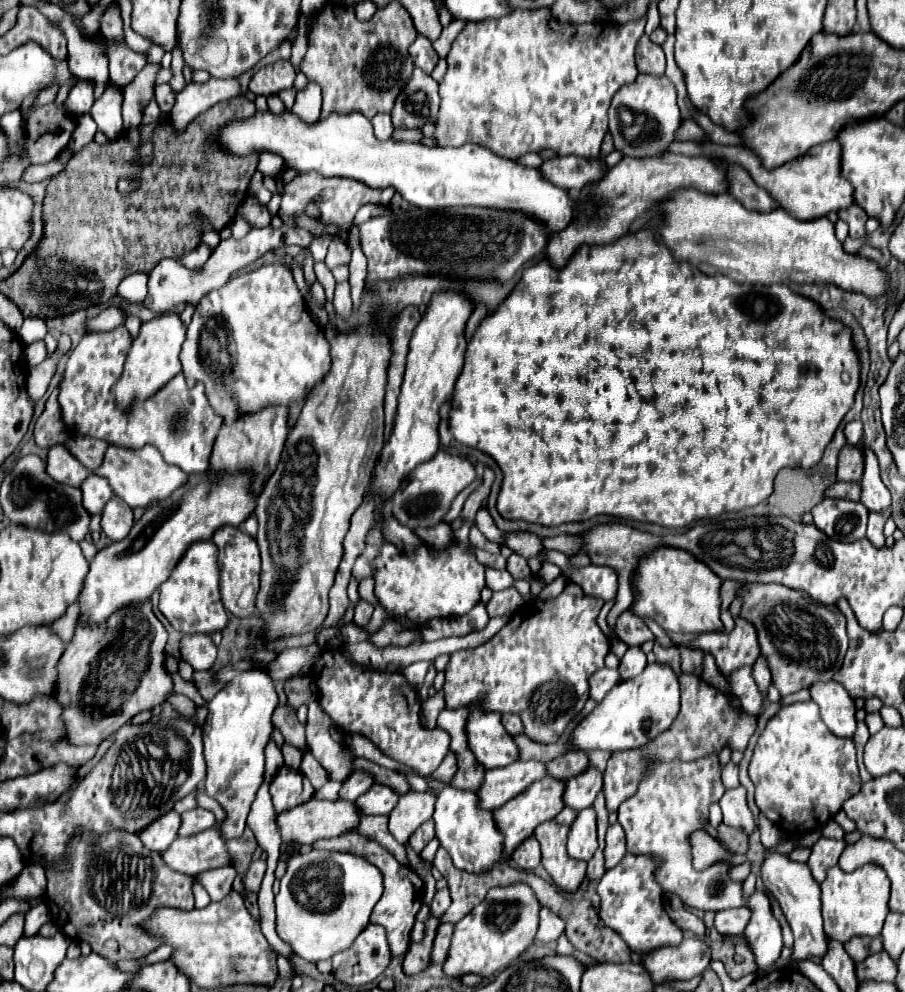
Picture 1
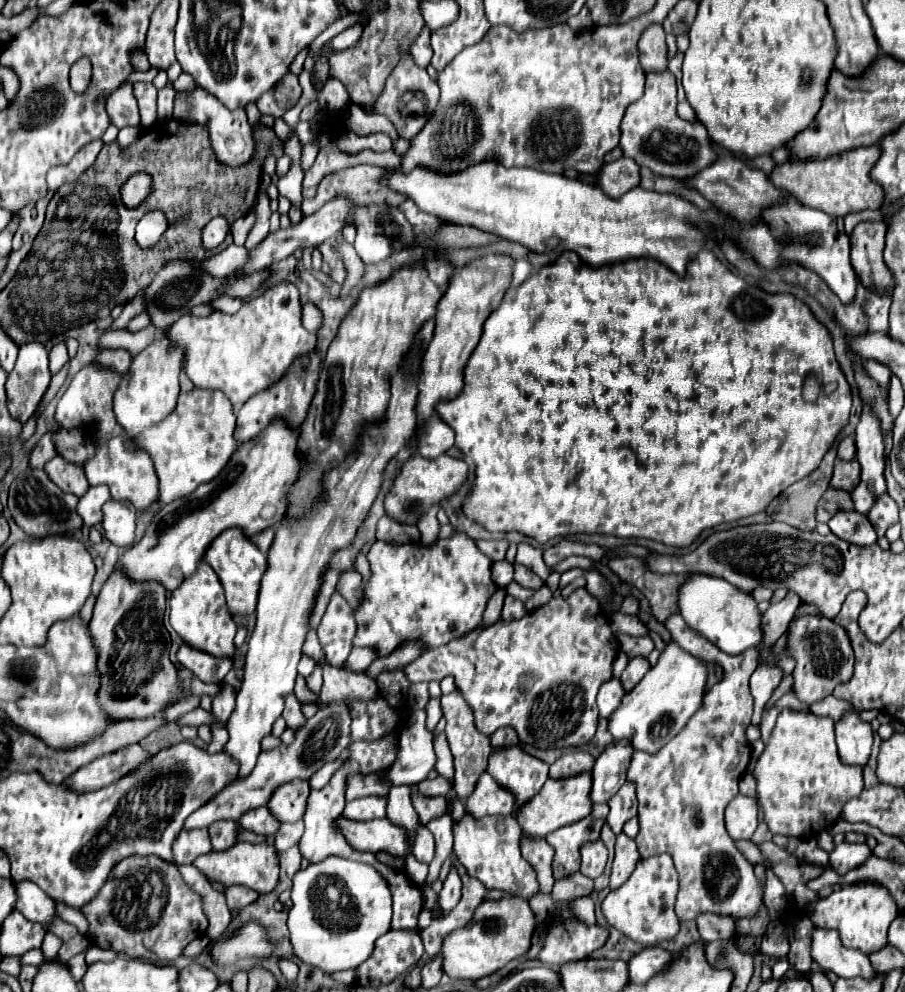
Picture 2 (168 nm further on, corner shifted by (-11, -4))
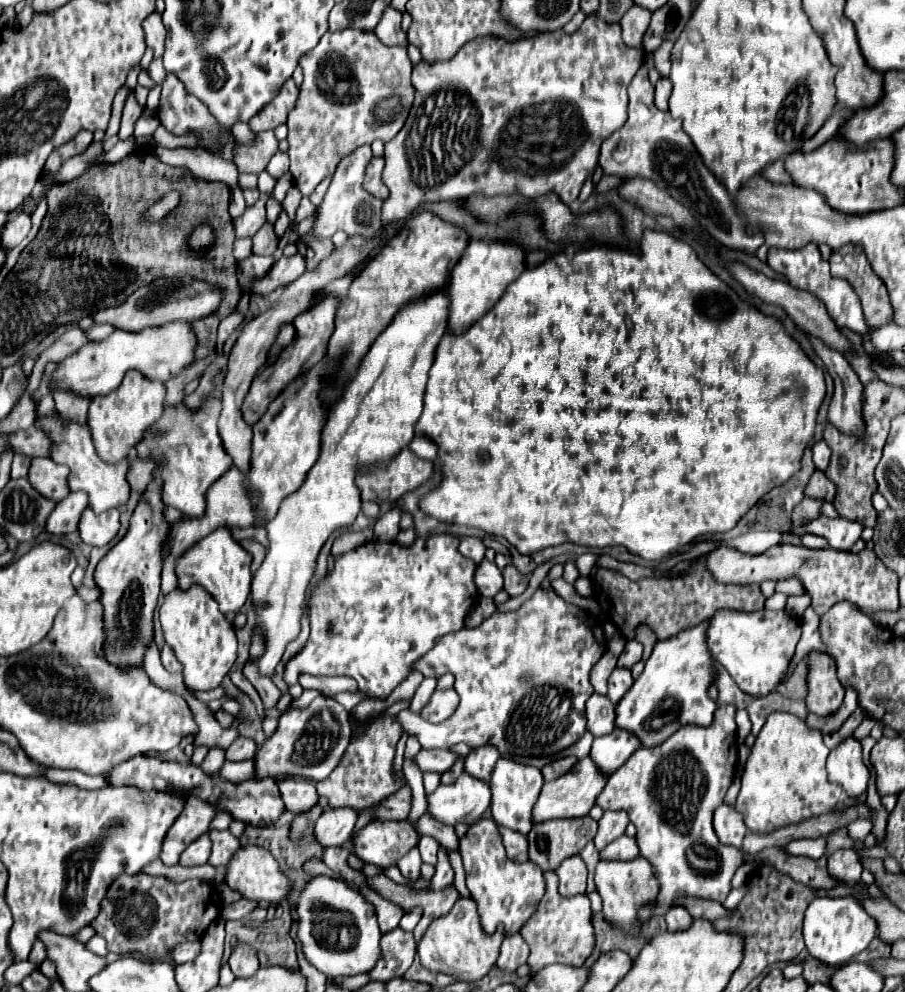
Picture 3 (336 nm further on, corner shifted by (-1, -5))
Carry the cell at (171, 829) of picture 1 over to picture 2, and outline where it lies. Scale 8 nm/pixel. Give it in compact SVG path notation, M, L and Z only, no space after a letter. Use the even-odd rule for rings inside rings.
M199 828L199 830L185 830L179 832L179 836L175 838L175 844L171 846L173 852L173 860L177 864L191 864L197 856L211 852L211 842L209 842L209 834L207 830Z

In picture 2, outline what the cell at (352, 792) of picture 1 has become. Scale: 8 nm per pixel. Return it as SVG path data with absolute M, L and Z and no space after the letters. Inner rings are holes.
M413 710L407 726L399 736L399 758L383 770L383 780L391 786L417 784L427 778L429 770L435 766L433 734L425 726L425 710Z

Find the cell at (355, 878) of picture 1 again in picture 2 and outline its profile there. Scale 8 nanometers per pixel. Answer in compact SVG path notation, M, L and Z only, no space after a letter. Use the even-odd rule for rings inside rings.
M329 856L317 864L309 864L307 868L301 868L293 876L291 900L293 900L293 906L289 910L287 926L291 932L291 944L293 944L295 956L301 958L305 964L321 968L327 974L337 972L337 970L357 968L373 952L375 940L391 928L389 926L391 924L391 890L389 890L387 880L375 868L371 868L367 864L345 860L339 856ZM321 876L325 878L323 888L327 886L327 882L329 882L327 876L329 876L329 878L335 878L331 884L335 884L341 890L341 898L335 904L327 904L323 910L321 910Z

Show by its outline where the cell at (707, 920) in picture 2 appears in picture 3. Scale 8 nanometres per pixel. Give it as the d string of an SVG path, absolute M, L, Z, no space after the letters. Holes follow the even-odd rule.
M673 907L673 909L669 909L669 913L665 913L665 921L667 921L669 931L681 931L681 929L687 929L693 919L687 913L687 909Z

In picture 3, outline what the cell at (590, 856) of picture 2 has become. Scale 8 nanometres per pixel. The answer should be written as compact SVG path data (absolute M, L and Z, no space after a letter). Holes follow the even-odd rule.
M573 855L569 859L565 859L557 869L555 869L557 877L559 877L559 893L563 897L573 897L573 895L581 895L585 893L585 879L587 879L587 869L585 863L581 861L579 855Z

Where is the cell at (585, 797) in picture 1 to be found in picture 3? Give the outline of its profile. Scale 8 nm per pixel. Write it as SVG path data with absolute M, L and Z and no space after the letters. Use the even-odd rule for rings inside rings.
M615 729L613 733L605 737L597 737L591 747L591 759L599 765L599 769L607 775L615 773L631 755L631 751L637 751L641 747L641 741L633 737L627 729Z

